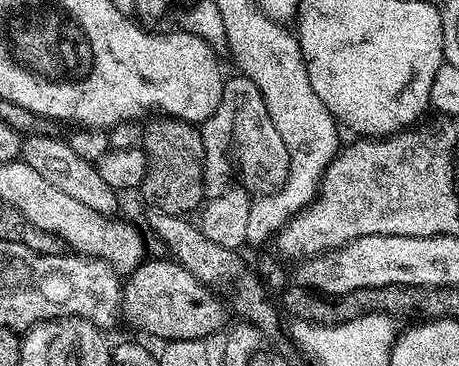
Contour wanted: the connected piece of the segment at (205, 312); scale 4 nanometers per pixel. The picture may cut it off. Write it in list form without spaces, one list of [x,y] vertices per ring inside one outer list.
[[[171,258],[163,259],[145,259],[144,263],[127,273],[123,281],[122,312],[127,319],[128,316],[132,319],[133,326],[149,332],[152,336],[161,336],[161,341],[167,342],[204,340],[214,335],[224,323],[227,325],[230,312],[225,301],[203,281],[194,278],[190,270],[186,270]]]

